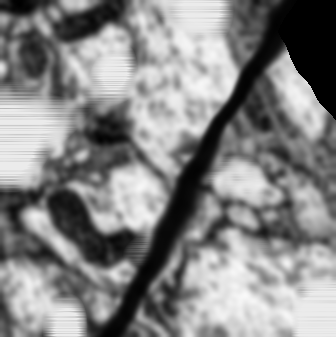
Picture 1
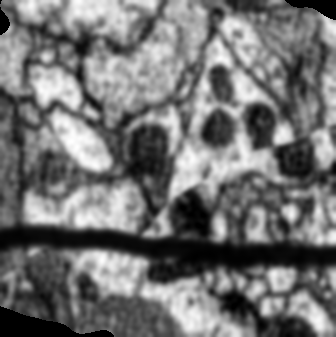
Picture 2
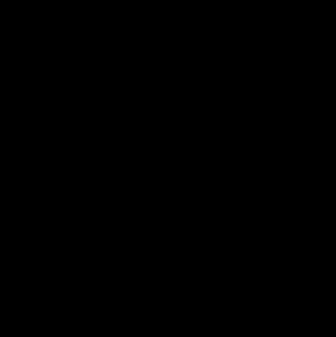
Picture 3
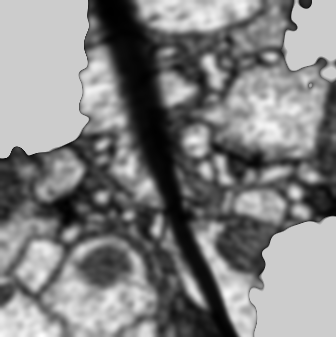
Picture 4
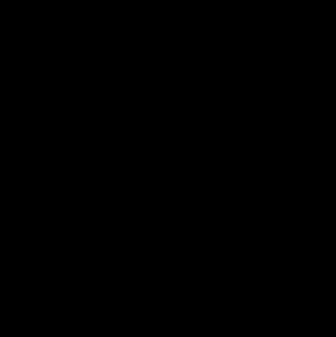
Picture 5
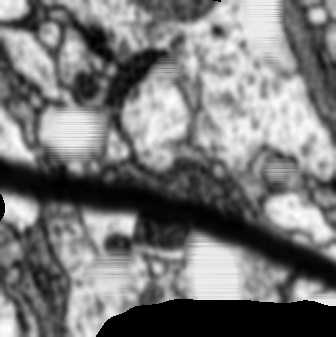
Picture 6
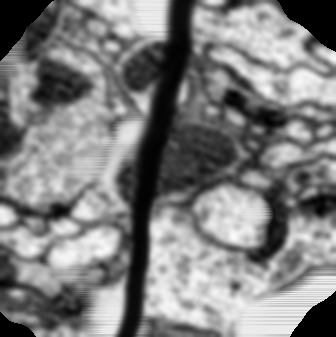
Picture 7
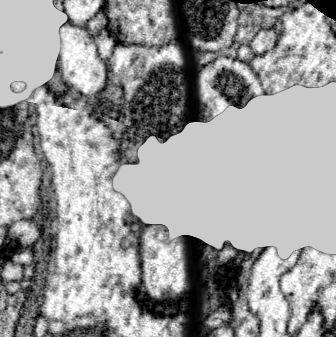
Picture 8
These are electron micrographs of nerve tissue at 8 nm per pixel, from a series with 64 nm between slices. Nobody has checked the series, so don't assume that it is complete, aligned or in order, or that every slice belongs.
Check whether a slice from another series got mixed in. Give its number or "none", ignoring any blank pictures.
4

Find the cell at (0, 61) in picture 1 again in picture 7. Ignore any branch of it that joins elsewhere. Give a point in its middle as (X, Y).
(297, 129)

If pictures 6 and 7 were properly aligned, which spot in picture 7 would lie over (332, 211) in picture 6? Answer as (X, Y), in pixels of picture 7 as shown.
(75, 271)

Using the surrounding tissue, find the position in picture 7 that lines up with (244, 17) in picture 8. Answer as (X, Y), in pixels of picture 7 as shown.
(64, 45)

